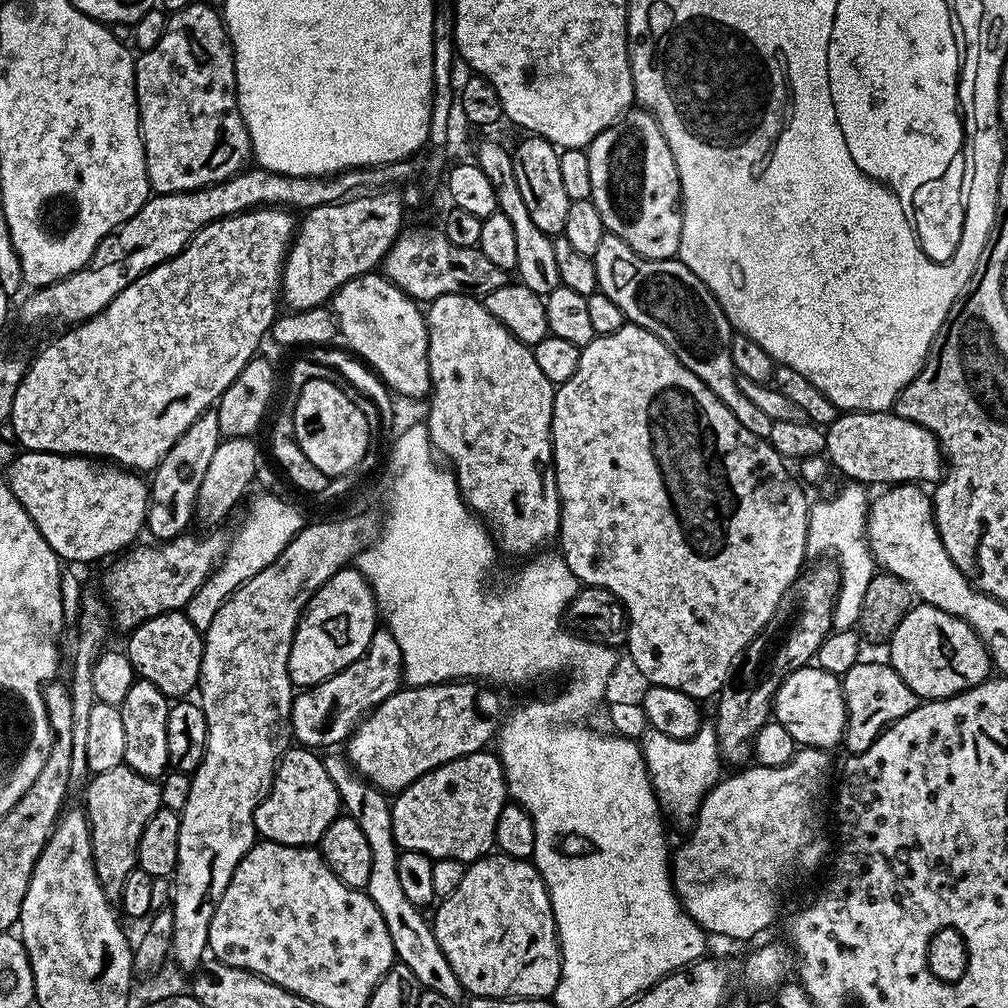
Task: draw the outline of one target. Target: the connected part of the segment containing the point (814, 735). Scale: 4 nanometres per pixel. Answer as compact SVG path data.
M815 664L799 668L789 674L778 686L772 698L772 716L786 730L797 745L805 748L823 748L832 750L844 738L846 726L846 702L843 683L839 677L817 667Z

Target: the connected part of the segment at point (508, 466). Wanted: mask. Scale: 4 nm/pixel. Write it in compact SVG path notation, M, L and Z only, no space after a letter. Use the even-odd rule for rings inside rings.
M446 294L427 305L426 319L428 321L428 377L432 380L430 393L432 405L428 408L426 423L428 436L432 439L432 447L445 461L449 460L447 463L451 471L456 473L456 484L460 488L460 497L495 533L499 547L503 551L505 548L512 556L531 557L547 549L544 547L551 540L553 543L560 534L560 495L556 489L556 469L552 467L552 407L556 397L556 388L550 382L550 378L542 374L538 362L534 362L532 348L518 338L514 338L514 334L510 334L510 330L506 330L506 326L502 326L502 322L498 322L498 318L490 314L490 310L486 310L483 299L462 294Z

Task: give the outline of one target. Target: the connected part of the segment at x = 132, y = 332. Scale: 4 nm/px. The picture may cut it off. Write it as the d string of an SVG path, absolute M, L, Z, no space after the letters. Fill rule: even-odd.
M287 207L253 208L250 212L240 212L237 216L222 216L213 219L192 237L182 251L165 264L143 272L134 282L126 286L96 316L84 323L69 327L53 344L48 344L27 365L22 382L14 394L14 406L10 417L11 435L21 449L30 452L58 452L69 456L99 458L140 474L151 473L166 458L166 454L186 434L186 430L202 413L209 411L217 403L220 395L241 374L243 367L261 350L260 343L266 340L272 321L278 315L276 300L281 299L280 275L284 272L284 259L288 257L288 247L298 227L297 217L292 217Z

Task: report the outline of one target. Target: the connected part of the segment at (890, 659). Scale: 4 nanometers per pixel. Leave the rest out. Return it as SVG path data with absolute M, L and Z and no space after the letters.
M923 602L913 603L902 622L898 622L886 648L887 663L924 702L945 700L970 690L989 679L994 668L978 634L965 620Z

